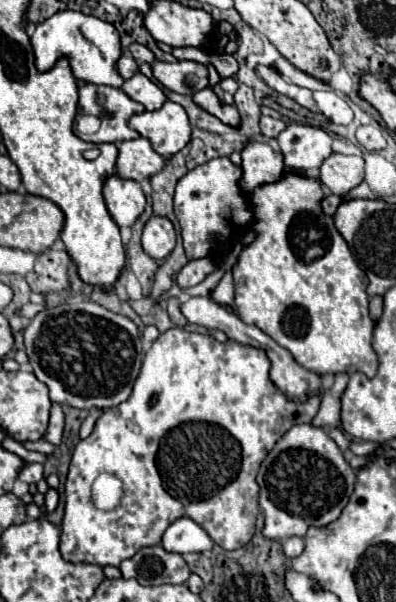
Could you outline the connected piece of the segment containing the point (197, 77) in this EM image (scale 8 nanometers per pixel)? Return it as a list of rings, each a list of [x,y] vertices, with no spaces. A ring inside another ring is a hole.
[[[155,61],[151,63],[153,77],[167,89],[181,93],[181,95],[195,95],[197,91],[209,85],[207,67],[193,61]]]

